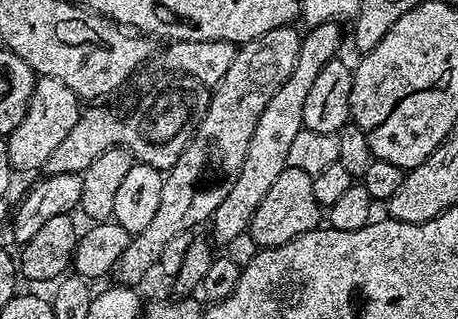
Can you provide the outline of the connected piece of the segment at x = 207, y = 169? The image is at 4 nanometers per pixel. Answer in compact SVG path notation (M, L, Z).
M297 26L281 27L272 29L252 41L241 44L235 50L232 65L228 65L228 73L210 91L210 104L206 106L206 113L202 116L198 126L194 129L194 136L190 138L190 143L180 153L176 165L171 167L168 174L162 180L160 189L160 209L156 209L156 217L152 217L152 222L131 238L130 244L120 259L116 261L112 272L112 279L115 284L124 287L137 288L138 282L157 268L161 261L161 254L171 243L172 237L177 237L186 232L193 232L193 227L209 224L210 218L216 213L216 205L228 197L228 189L236 185L236 177L240 177L240 169L244 165L244 157L248 157L248 141L252 141L252 133L256 130L256 123L260 121L260 115L264 113L264 105L292 77L292 69L296 69L296 57L300 53L302 35L297 31Z

